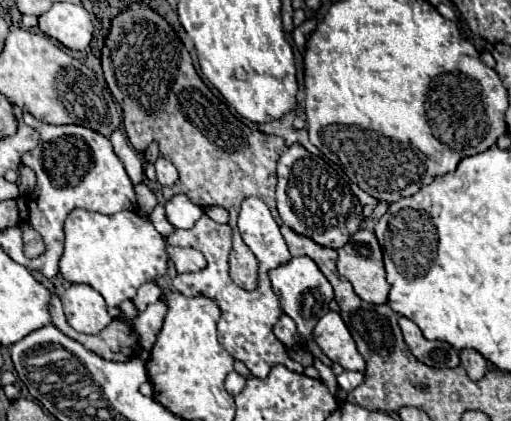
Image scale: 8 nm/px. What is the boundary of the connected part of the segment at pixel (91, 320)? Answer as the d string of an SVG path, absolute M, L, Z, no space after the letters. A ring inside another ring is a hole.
M71 284L63 298L63 310L67 322L83 334L99 334L113 318L107 312L107 304L99 292L87 284Z

